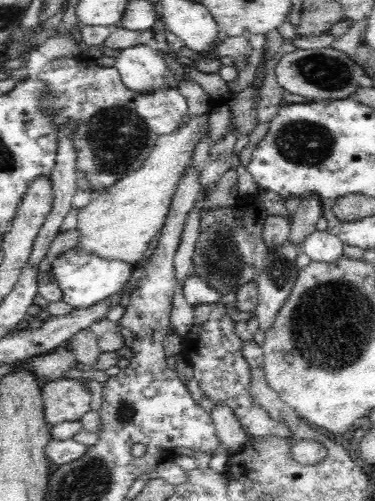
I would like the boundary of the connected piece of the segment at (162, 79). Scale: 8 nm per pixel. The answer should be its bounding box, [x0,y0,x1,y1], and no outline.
[114,44,176,93]

